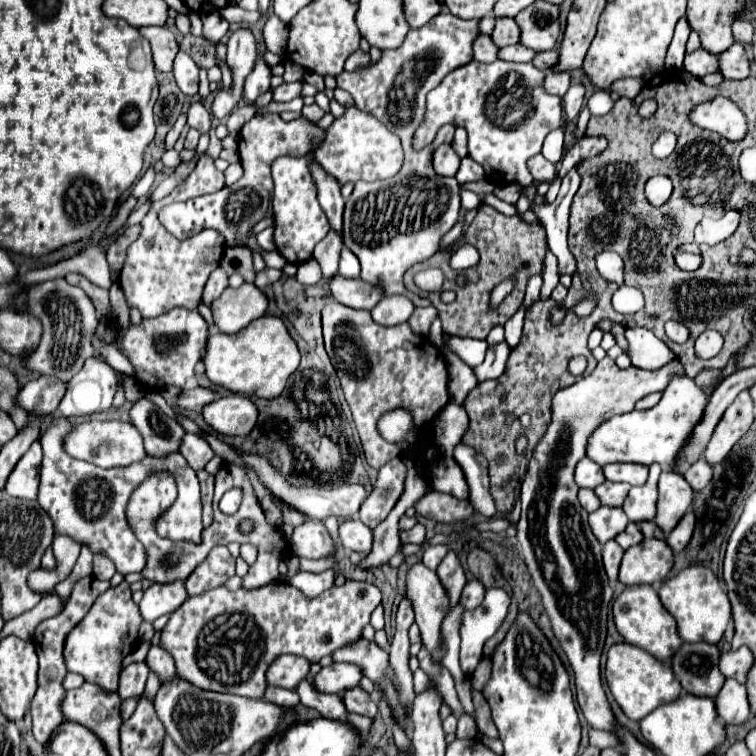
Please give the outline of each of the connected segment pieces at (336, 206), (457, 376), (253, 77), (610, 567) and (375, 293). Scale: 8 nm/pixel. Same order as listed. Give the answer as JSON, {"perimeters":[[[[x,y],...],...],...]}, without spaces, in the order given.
{"perimeters":[[[[317,163],[311,165],[311,171],[313,171],[313,179],[317,183],[317,189],[319,189],[319,203],[331,223],[331,229],[341,235],[341,229],[343,229],[343,207],[345,207],[345,199],[341,197],[341,191],[339,191],[339,183],[329,177]]],[[[443,337],[443,355],[445,355],[445,361],[451,361],[451,369],[449,369],[451,401],[461,405],[465,401],[465,395],[479,381],[477,381],[477,377],[475,377],[475,373],[473,373],[473,369],[469,365],[465,365],[453,351],[445,351],[445,341],[447,341],[447,337]]],[[[259,57],[257,59],[257,65],[253,69],[253,73],[247,77],[245,81],[245,89],[243,89],[243,99],[245,103],[253,105],[255,99],[259,95],[263,95],[271,85],[269,85],[269,79],[271,79],[271,67]]],[[[607,541],[603,545],[603,565],[605,565],[605,571],[607,571],[607,577],[609,581],[615,585],[617,583],[617,573],[619,573],[619,563],[621,563],[621,557],[623,557],[623,549],[617,545],[617,541]]],[[[335,275],[329,281],[329,287],[333,291],[333,297],[341,305],[347,305],[353,309],[373,309],[383,297],[381,289],[375,289],[373,285],[361,279],[345,279],[341,275]]]]}

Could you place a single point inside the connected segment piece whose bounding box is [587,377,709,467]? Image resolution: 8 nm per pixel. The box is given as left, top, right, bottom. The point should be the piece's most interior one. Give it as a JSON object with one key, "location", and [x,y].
{"location":[658,435]}

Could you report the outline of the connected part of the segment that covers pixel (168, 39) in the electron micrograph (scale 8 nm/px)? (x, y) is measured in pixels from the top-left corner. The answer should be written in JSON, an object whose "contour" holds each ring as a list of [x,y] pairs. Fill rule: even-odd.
{"contour":[[[143,27],[139,29],[145,39],[149,39],[153,49],[153,61],[159,71],[171,71],[173,59],[179,51],[179,43],[175,41],[175,35],[169,27]]]}

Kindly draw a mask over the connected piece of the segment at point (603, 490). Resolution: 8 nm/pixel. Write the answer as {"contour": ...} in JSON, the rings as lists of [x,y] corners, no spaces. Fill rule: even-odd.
{"contour":[[[605,481],[603,485],[595,487],[595,493],[597,497],[601,499],[601,505],[609,505],[609,507],[621,507],[627,493],[629,493],[631,485],[625,485],[625,483],[611,483],[611,481]]]}

